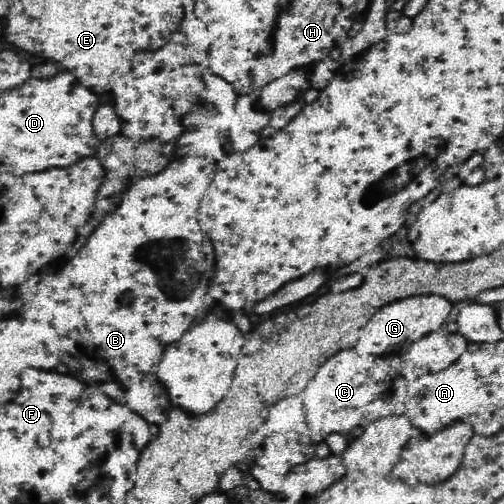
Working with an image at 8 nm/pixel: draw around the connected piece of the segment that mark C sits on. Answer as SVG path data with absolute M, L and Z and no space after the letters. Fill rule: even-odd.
M343 349L329 357L313 381L301 393L303 405L307 409L309 419L333 419L333 433L347 433L355 427L365 427L379 417L387 417L399 413L395 407L395 381L397 369L389 365L389 361L377 361L373 357L361 357L355 349Z

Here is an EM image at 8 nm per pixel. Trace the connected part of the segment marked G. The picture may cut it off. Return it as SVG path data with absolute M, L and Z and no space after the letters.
M415 295L407 299L399 299L395 303L385 305L379 309L367 325L361 329L359 335L359 349L371 355L385 355L385 353L395 353L407 349L413 341L425 337L427 333L437 331L449 317L451 313L451 301L447 301L441 295Z

